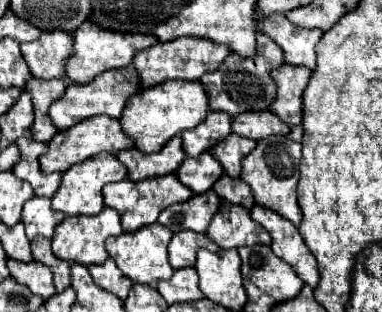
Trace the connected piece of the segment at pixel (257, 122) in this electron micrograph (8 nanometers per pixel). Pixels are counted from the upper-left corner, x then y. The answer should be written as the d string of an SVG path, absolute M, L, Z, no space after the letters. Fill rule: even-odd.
M263 110L263 112L233 116L233 132L243 138L261 140L261 138L277 136L277 134L287 136L291 132L291 128L271 110Z

